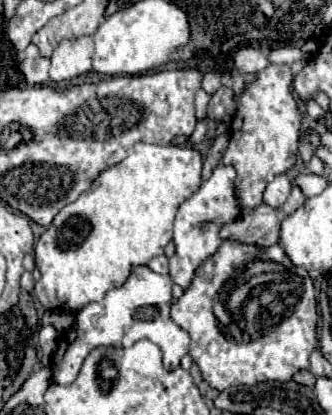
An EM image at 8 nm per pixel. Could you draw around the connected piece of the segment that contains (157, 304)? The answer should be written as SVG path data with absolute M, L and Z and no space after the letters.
M137 265L131 269L131 275L129 279L117 287L117 289L111 289L107 291L105 299L99 301L99 303L89 303L85 309L81 309L77 315L75 315L75 325L59 339L59 349L53 357L53 383L57 385L71 385L75 379L77 379L77 373L85 361L85 357L99 345L103 347L131 347L135 341L139 339L149 339L153 341L155 345L159 345L159 349L163 351L163 367L167 371L173 371L175 367L179 367L179 361L181 357L189 351L189 333L185 329L181 329L179 325L175 325L169 317L169 307L171 307L171 287L173 287L173 281L169 275L159 275L159 273L153 273L147 265Z

